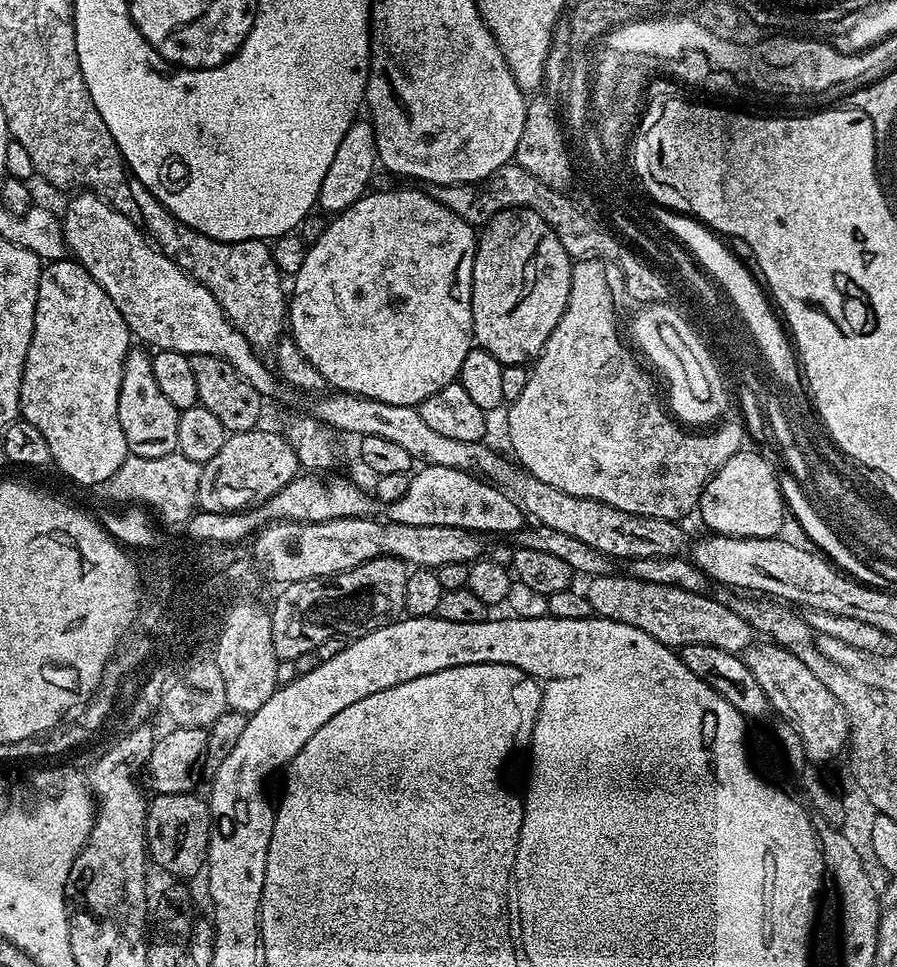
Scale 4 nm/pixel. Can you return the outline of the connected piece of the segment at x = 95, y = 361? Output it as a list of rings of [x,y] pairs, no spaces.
[[[65,258],[45,263],[40,270],[40,281],[38,282],[38,302],[34,310],[34,334],[30,338],[30,350],[26,350],[26,362],[22,370],[22,386],[20,387],[20,416],[30,426],[35,426],[46,438],[46,446],[50,446],[52,464],[60,467],[70,479],[76,484],[100,484],[107,485],[109,478],[122,466],[124,459],[130,455],[126,446],[126,434],[122,434],[122,422],[118,422],[118,394],[124,377],[124,363],[130,351],[130,333],[118,306],[110,302],[110,294],[90,278],[90,274],[78,261]]]

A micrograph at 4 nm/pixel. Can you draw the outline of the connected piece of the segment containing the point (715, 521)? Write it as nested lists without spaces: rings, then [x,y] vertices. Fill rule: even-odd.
[[[742,450],[734,454],[725,464],[719,468],[706,482],[706,486],[700,495],[698,505],[698,517],[705,524],[709,533],[717,536],[737,536],[738,538],[772,538],[779,537],[786,517],[786,505],[784,495],[780,492],[780,478],[777,469],[772,469],[772,464],[764,456],[756,452]]]

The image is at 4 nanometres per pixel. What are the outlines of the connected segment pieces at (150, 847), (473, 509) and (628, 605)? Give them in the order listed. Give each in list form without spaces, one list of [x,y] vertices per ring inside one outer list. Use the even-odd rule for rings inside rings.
[[[195,793],[162,795],[162,800],[150,802],[148,813],[152,822],[145,822],[145,845],[151,861],[178,880],[199,877],[198,866],[207,865],[212,811],[209,803]]]
[[[433,464],[425,465],[419,470],[409,479],[406,494],[387,507],[387,517],[391,523],[408,526],[450,526],[481,534],[502,532],[509,536],[520,532],[527,525],[528,517],[521,508],[500,488],[481,477],[454,470],[453,467]]]
[[[631,574],[593,576],[587,581],[586,595],[597,617],[626,622],[668,648],[679,650],[695,643],[716,646],[719,650],[743,653],[754,643],[754,629],[736,613],[735,607],[711,600],[700,590],[689,590],[674,584],[659,584]]]

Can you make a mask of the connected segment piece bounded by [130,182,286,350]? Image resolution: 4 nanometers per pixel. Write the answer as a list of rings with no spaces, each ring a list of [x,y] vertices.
[[[130,183],[130,194],[147,239],[187,276],[214,294],[229,322],[251,342],[253,348],[271,349],[281,339],[283,332],[280,331],[286,328],[286,288],[280,285],[282,273],[272,260],[271,247],[263,240],[243,240],[233,244],[212,240],[174,218],[142,185]]]

